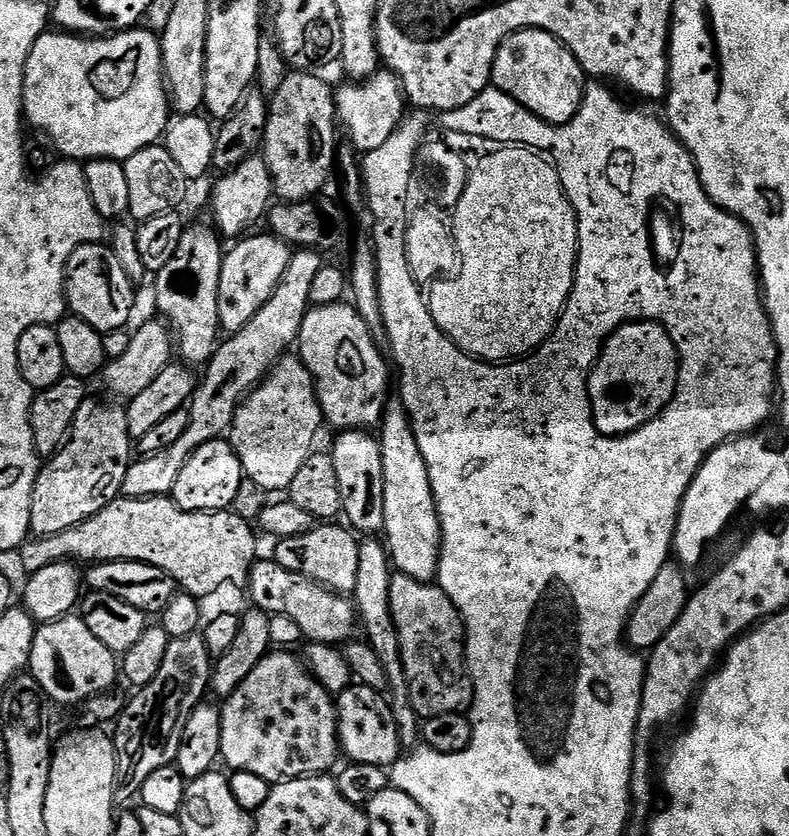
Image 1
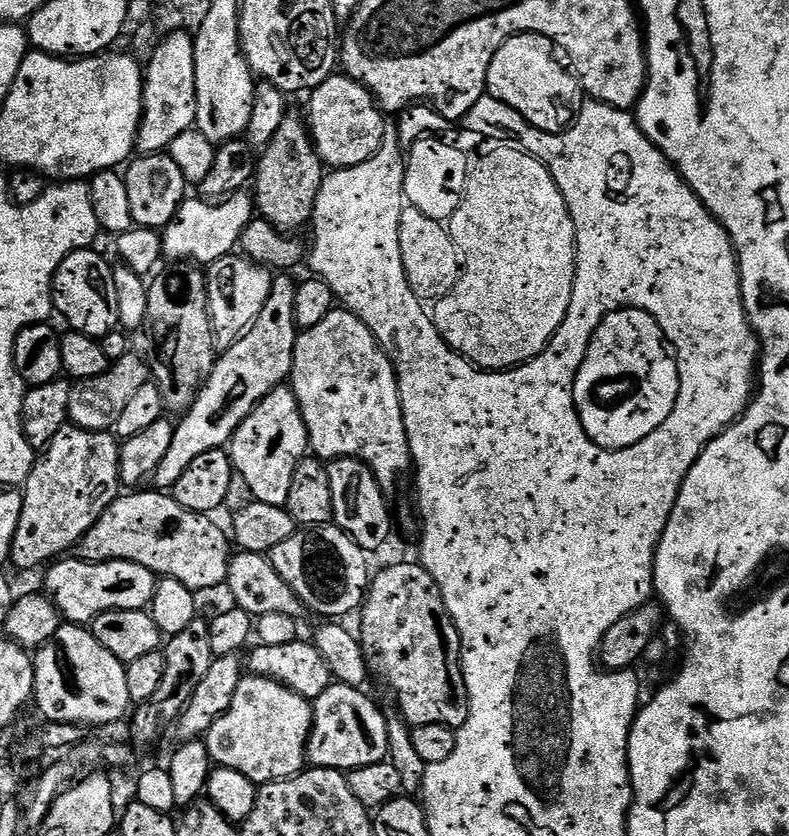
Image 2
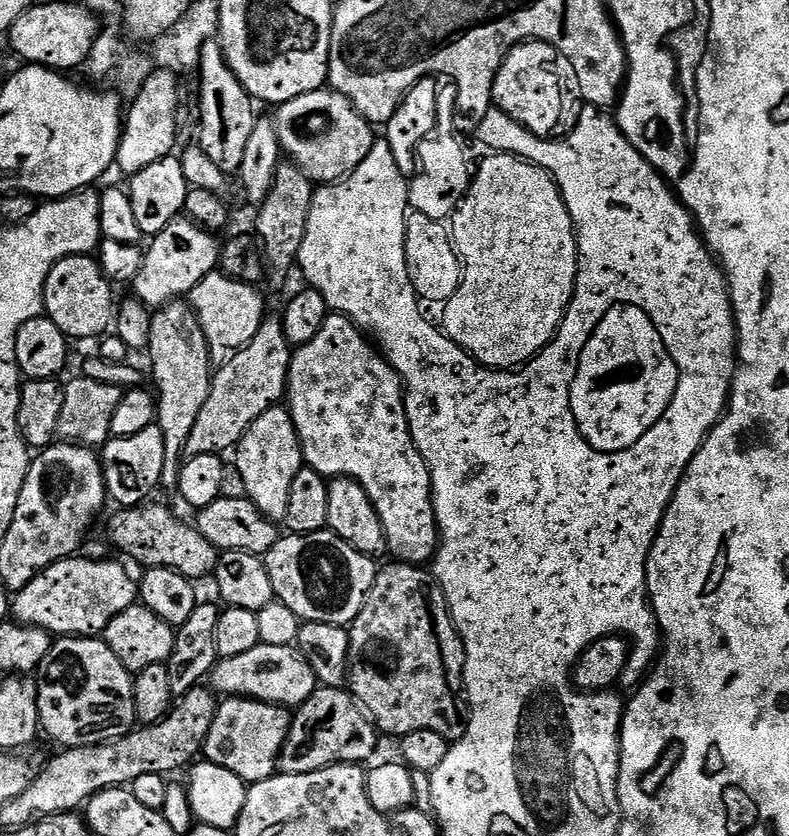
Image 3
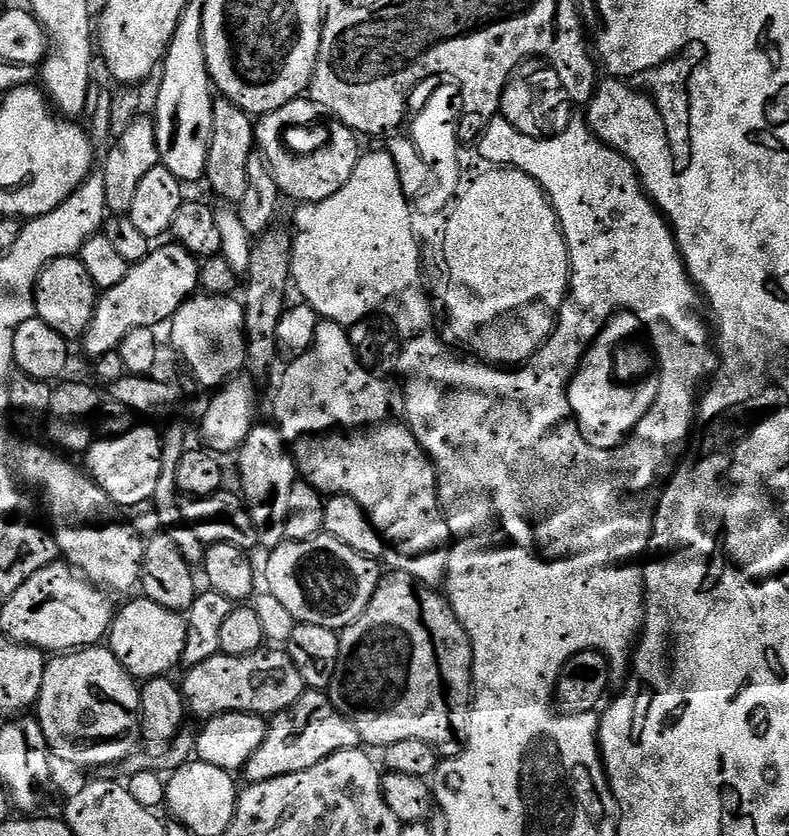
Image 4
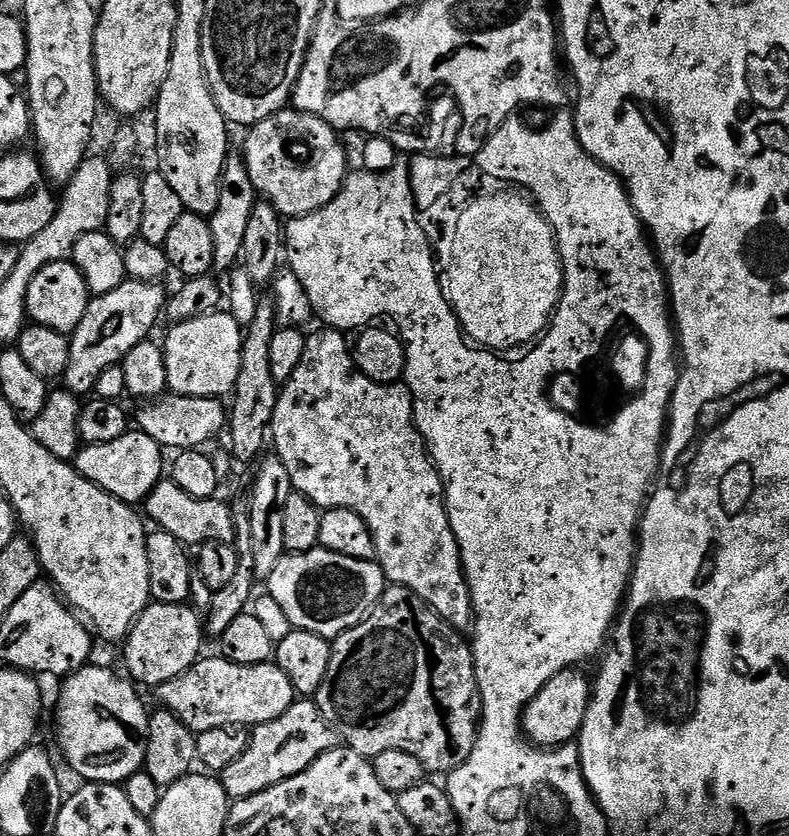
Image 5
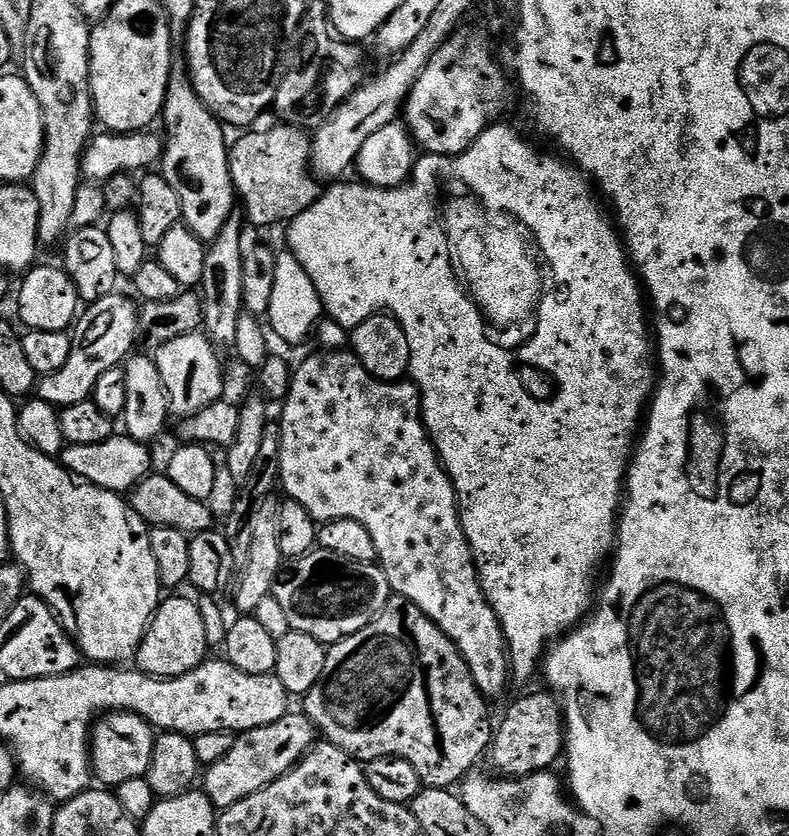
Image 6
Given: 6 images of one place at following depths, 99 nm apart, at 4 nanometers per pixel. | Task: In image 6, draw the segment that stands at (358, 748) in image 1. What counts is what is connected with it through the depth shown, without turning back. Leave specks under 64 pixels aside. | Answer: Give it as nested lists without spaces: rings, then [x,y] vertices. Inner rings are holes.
[[[289,714],[270,726],[241,732],[235,737],[228,751],[218,762],[207,765],[202,772],[202,791],[218,810],[242,802],[250,794],[270,786],[291,772],[317,743],[318,733],[311,720],[303,714]]]

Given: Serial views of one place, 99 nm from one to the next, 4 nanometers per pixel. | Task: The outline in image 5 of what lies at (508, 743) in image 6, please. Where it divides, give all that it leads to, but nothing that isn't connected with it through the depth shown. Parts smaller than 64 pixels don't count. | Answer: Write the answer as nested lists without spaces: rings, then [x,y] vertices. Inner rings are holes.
[[[579,667],[564,668],[524,707],[522,727],[529,740],[537,748],[561,748],[563,744],[573,743],[579,737],[586,710],[592,704],[593,681]]]

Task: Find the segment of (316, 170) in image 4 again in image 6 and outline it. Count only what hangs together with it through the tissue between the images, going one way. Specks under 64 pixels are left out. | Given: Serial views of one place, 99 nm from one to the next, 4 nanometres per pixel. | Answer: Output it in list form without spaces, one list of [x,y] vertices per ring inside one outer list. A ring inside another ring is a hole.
[[[277,123],[277,128],[265,132],[248,130],[228,153],[228,172],[232,175],[235,195],[244,203],[243,215],[247,223],[256,228],[268,228],[271,224],[283,225],[306,210],[322,191],[312,175],[312,136],[303,127]]]

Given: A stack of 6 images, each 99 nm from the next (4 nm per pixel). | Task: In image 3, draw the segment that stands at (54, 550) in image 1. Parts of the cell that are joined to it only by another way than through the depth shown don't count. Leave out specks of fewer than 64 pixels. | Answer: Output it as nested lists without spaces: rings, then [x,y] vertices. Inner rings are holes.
[[[160,504],[125,508],[108,524],[108,536],[120,552],[144,564],[145,569],[169,568],[181,572],[189,580],[211,577],[216,571],[218,550],[201,534],[195,523],[179,520],[168,508]]]

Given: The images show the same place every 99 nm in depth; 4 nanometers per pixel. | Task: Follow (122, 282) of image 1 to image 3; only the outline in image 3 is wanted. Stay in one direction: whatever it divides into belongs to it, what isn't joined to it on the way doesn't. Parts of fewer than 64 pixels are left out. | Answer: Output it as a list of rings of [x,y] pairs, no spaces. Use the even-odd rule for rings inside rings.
[[[91,255],[67,256],[57,262],[54,270],[50,270],[50,278],[46,278],[44,311],[69,341],[95,341],[113,327],[116,318],[118,299],[112,293],[112,288],[113,281],[109,280]]]

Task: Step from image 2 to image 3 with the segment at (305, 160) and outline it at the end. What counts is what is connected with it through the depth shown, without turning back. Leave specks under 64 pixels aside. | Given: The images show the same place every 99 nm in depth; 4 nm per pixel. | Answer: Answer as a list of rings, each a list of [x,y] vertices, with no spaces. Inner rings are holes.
[[[281,163],[276,171],[274,186],[270,194],[259,205],[256,216],[255,235],[262,245],[262,255],[270,269],[272,280],[280,284],[288,276],[291,268],[295,269],[298,257],[302,250],[302,238],[306,238],[306,222],[310,218],[310,206],[312,205],[312,194],[314,191],[313,181],[309,180],[301,168],[295,163]]]

